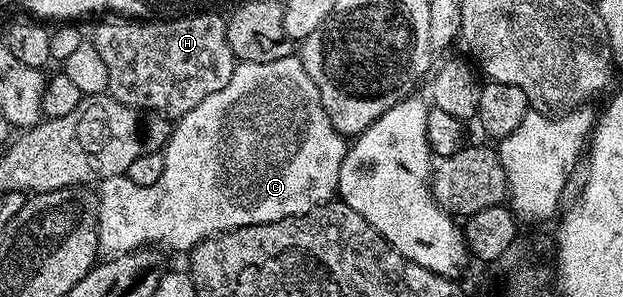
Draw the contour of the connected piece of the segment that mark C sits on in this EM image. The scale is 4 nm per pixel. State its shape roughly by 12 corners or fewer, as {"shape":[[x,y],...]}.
{"shape":[[295,54],[237,62],[162,177],[99,184],[100,251],[188,253],[337,194]]}

